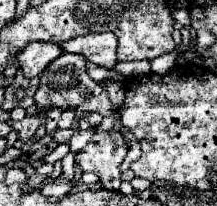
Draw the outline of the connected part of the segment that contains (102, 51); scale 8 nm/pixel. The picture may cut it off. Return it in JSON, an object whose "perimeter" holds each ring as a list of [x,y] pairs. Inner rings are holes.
{"perimeter":[[[99,33],[99,35],[81,35],[77,39],[61,43],[61,49],[67,53],[79,53],[87,61],[111,69],[117,63],[117,37],[113,33]]]}

